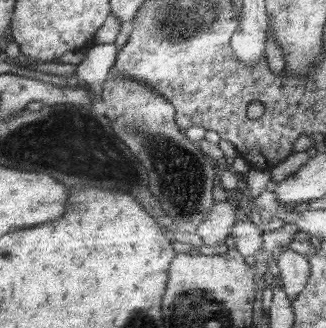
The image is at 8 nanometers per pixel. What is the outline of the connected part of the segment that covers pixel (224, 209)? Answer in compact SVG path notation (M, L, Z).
M221 201L212 206L204 218L204 222L196 228L196 233L202 239L204 246L214 243L224 243L225 237L231 233L234 226L234 209Z

